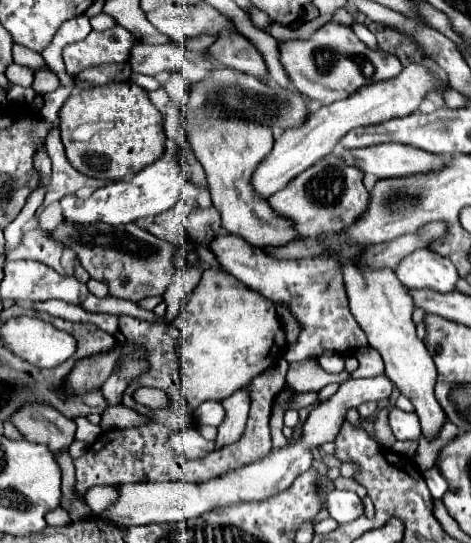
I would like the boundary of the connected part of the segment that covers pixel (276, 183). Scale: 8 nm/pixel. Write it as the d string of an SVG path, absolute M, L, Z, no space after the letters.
M408 64L392 80L362 86L350 98L334 102L330 106L322 106L320 110L312 112L298 130L286 130L276 140L272 154L262 162L262 166L258 166L258 170L252 176L254 190L262 198L270 198L272 192L282 190L292 178L296 178L300 172L304 172L306 168L316 164L322 156L330 154L334 150L336 142L346 132L350 132L352 128L358 128L358 126L370 126L370 124L386 122L390 118L398 118L398 116L406 116L410 112L416 112L420 102L424 100L426 92L436 90L438 84L440 84L440 80L428 68L424 68L422 64Z

